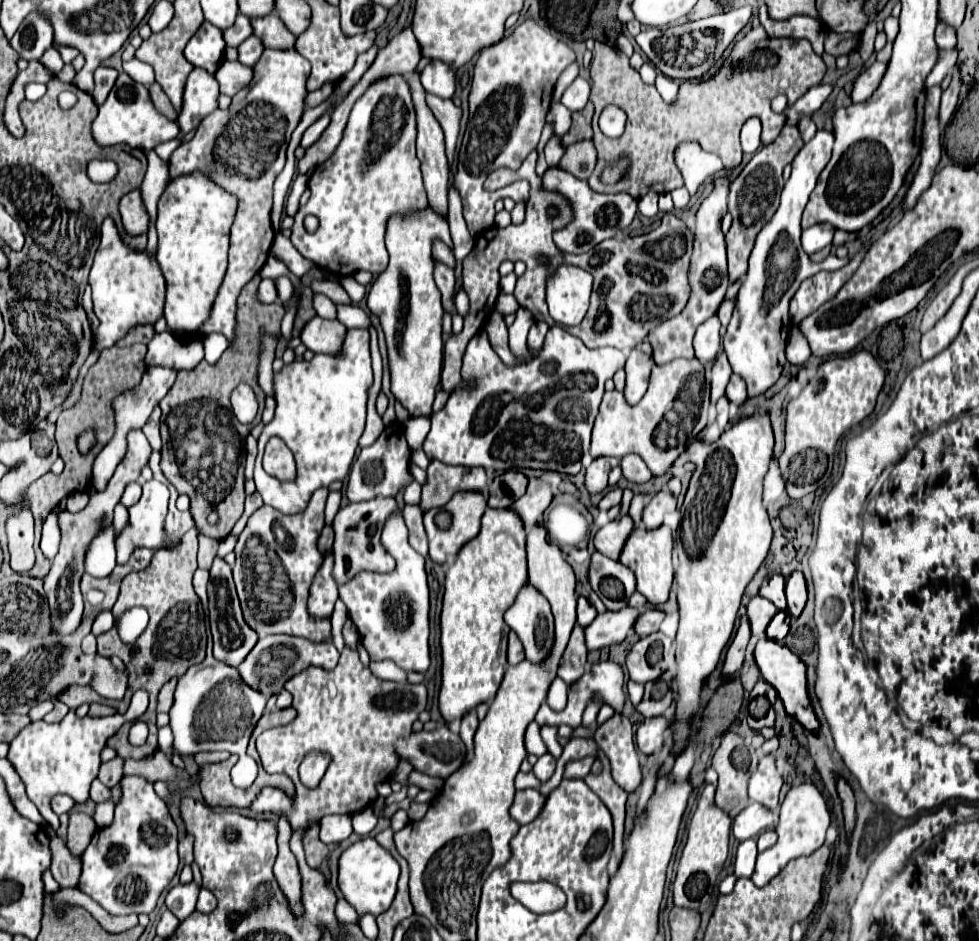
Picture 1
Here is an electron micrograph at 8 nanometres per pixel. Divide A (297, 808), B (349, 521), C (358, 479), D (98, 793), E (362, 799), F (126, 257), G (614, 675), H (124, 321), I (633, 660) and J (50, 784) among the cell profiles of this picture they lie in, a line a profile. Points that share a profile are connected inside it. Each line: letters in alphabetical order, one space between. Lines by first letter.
A E
B
C
D
F H
G
I
J

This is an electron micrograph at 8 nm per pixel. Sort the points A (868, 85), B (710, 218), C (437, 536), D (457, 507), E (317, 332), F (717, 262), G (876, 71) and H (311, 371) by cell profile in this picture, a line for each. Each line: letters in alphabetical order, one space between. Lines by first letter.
A G
B F
C D
E
H

